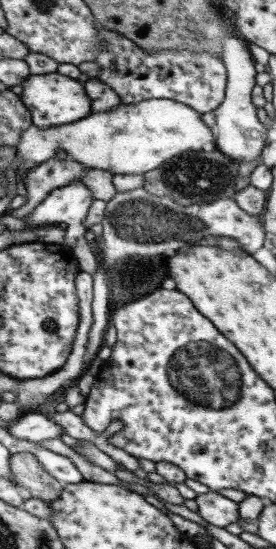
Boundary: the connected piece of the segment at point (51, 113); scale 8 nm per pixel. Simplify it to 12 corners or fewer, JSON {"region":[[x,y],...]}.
{"region":[[57,71],[29,75],[21,103],[38,127],[91,113],[79,81]]}

